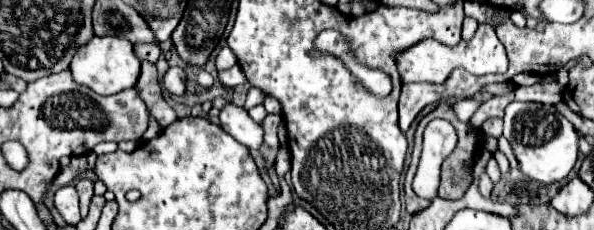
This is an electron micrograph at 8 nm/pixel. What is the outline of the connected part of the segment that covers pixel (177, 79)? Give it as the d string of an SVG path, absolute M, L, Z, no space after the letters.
M169 67L165 77L163 77L163 87L171 95L183 95L185 85L187 85L187 73L181 67Z

